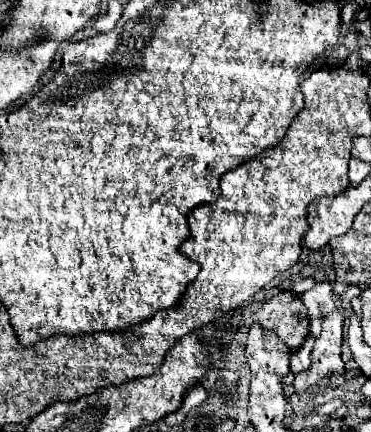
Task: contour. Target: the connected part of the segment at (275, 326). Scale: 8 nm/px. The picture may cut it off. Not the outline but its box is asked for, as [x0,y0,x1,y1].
[254,292,310,352]

